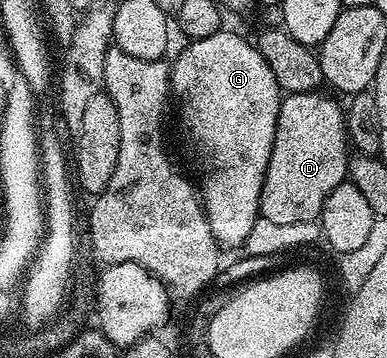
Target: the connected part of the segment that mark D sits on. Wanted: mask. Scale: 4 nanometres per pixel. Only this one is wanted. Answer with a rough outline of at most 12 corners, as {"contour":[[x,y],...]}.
{"contour":[[333,95],[282,101],[260,216],[317,221],[347,179]]}

